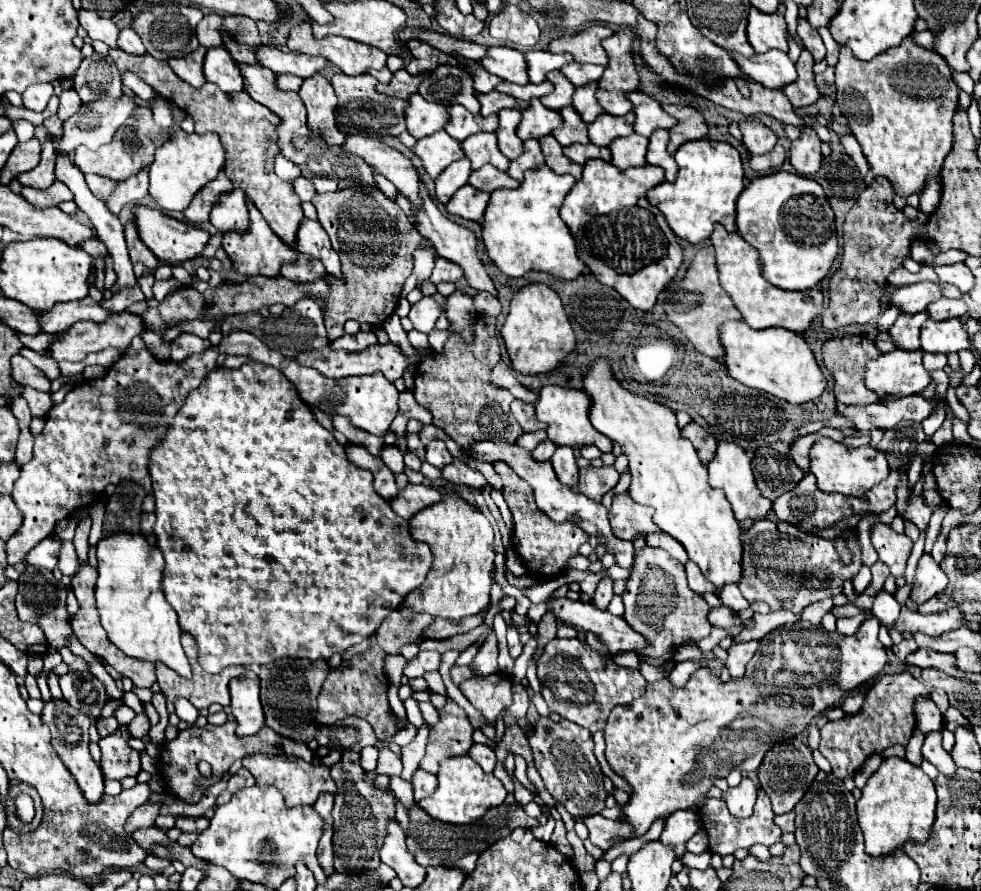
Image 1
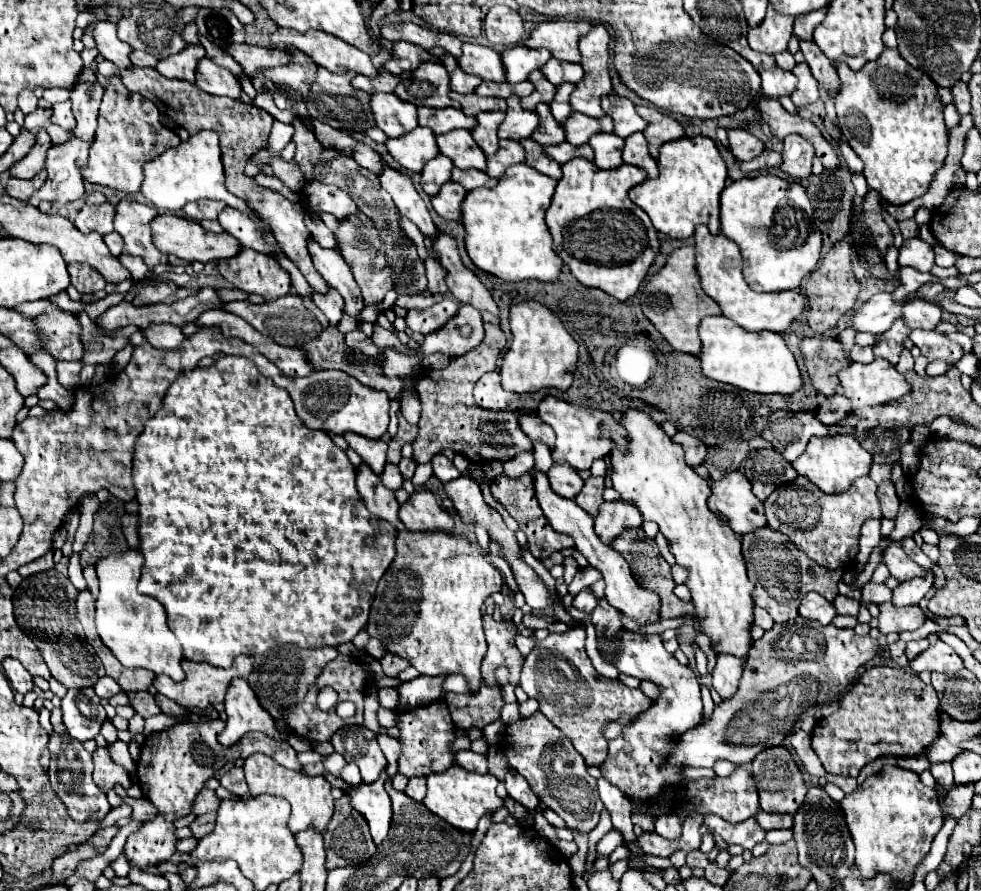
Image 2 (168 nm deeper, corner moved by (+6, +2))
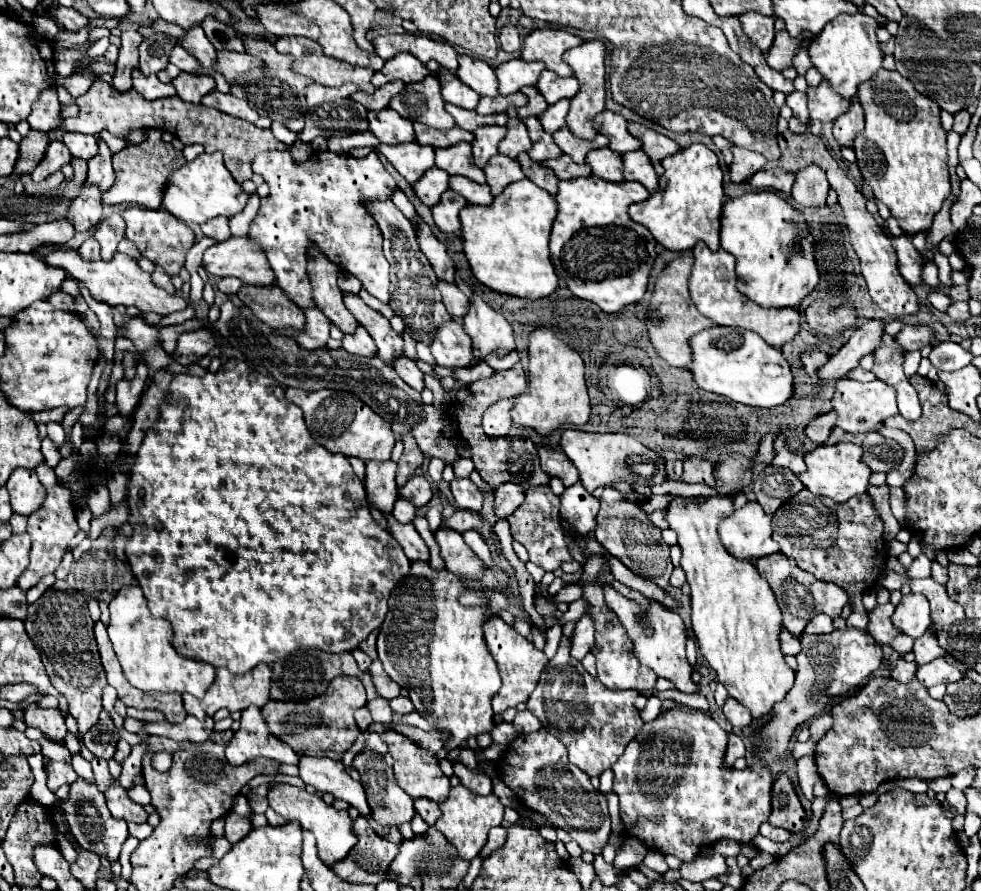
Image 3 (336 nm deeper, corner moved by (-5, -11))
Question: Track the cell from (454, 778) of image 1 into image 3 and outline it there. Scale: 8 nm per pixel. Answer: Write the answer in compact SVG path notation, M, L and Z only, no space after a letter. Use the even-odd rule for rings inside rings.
M461 784L451 788L447 800L443 800L439 804L439 808L441 808L443 816L435 822L435 830L441 832L457 848L457 854L463 860L473 860L481 852L481 848L485 846L489 828L499 826L501 820L503 820L503 806L501 806L501 802L499 802L499 798L495 794L477 796L477 794L469 792Z

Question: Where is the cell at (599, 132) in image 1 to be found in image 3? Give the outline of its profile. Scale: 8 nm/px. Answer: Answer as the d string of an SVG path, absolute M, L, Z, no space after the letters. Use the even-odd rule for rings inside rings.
M561 128L559 132L553 132L553 140L563 150L563 154L571 156L571 160L575 160L577 164L585 162L585 154L589 152L589 142L587 140L575 138L569 132L569 128Z

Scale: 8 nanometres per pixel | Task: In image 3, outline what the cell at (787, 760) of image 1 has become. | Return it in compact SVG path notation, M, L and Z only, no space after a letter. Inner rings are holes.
M779 774L773 784L773 810L767 818L771 826L785 828L789 832L801 832L807 822L807 814L793 790L791 780L785 774Z

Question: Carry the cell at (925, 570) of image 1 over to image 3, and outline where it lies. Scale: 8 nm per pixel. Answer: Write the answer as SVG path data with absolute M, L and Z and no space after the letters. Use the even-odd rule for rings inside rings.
M923 594L903 596L903 600L899 602L899 606L895 608L895 612L891 616L891 622L895 624L895 628L899 628L899 632L903 632L911 638L923 636L927 626L931 624L927 598Z

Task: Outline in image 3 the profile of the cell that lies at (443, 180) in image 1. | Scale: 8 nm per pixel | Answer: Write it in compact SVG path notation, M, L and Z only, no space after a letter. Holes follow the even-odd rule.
M429 168L413 186L413 192L415 196L427 204L427 206L433 206L439 202L441 194L449 188L449 174L439 170L439 168Z

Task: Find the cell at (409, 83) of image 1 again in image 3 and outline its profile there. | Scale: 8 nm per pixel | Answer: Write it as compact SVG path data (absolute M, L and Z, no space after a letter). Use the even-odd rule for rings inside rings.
M395 80L395 82L387 82L385 86L377 88L371 96L359 90L359 92L355 92L355 94L351 96L351 100L363 104L367 110L383 110L383 108L387 108L389 100L391 100L399 90L403 90L403 86L405 86L405 84L399 82L399 80Z

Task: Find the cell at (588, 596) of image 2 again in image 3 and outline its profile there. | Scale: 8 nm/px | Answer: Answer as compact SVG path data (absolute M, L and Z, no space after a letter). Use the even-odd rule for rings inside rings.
M583 616L575 622L573 638L571 638L571 656L575 660L583 660L583 656L591 650L593 644L593 620L591 616Z

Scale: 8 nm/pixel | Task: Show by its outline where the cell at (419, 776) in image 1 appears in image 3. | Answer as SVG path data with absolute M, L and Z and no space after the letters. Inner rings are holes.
M425 798L415 800L415 812L417 812L429 826L433 826L433 824L439 820L439 816L441 816L439 806L437 806L435 802L431 802L431 800L425 800Z

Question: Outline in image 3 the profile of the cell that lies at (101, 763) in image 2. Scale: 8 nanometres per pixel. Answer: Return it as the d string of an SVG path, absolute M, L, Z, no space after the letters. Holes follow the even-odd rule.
M113 784L113 786L107 788L105 798L107 798L107 806L109 806L113 818L119 818L119 820L125 820L125 822L135 822L135 824L147 822L149 814L145 812L143 806L139 806L133 800L127 798L125 788Z

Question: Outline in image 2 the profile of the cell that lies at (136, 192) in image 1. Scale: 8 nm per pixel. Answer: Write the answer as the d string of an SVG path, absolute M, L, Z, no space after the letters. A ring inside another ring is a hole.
M108 197L102 205L84 205L82 211L76 215L74 225L82 233L96 231L100 235L106 235L106 233L114 231L114 225L112 225L114 223L114 215L116 215L116 205Z

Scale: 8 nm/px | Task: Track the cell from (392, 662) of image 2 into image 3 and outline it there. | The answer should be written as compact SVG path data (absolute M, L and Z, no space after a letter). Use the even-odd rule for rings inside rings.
M373 660L371 662L371 666L367 668L367 672L371 674L371 678L373 678L373 684L375 684L375 690L377 690L377 694L381 696L381 698L385 698L385 700L391 700L391 698L395 698L395 696L399 696L399 686L383 672L383 668L381 668L381 664L379 664L379 660Z

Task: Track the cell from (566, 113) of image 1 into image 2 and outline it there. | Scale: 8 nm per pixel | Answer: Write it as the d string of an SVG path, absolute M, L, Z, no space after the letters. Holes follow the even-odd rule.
M538 103L534 111L540 115L540 125L532 133L532 139L536 139L540 145L558 145L558 143L564 143L566 141L564 129L562 129L560 123L556 123L556 119L552 119L550 105Z

